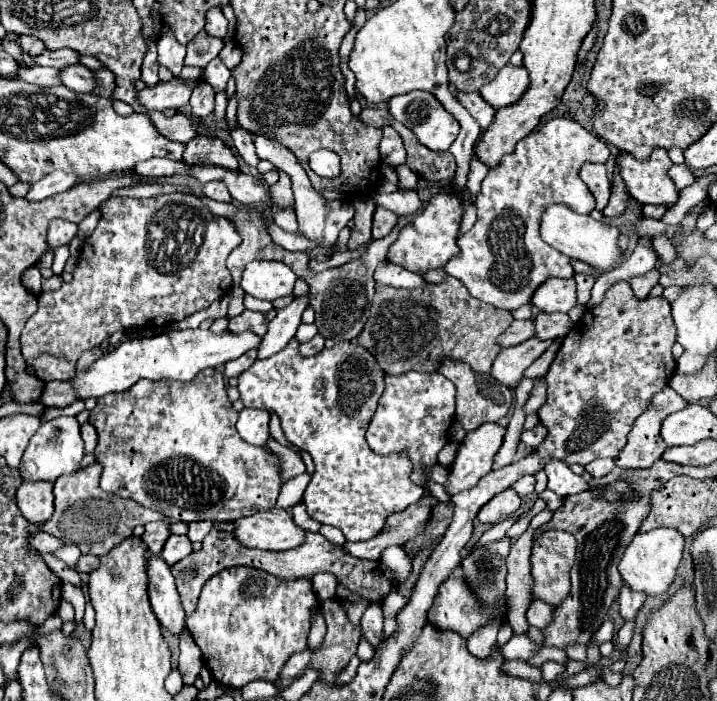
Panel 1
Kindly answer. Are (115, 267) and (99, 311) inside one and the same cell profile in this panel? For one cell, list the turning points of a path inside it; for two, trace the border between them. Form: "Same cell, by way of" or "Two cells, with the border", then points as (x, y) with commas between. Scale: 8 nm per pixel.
Same cell, by way of (124, 265), (119, 298)

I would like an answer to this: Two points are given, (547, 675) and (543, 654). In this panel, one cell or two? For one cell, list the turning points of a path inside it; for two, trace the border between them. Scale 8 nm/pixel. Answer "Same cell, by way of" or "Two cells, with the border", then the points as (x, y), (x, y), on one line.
Two cells, with the border (541, 667), (544, 663), (547, 663), (548, 661), (557, 661), (558, 663), (566, 664)

